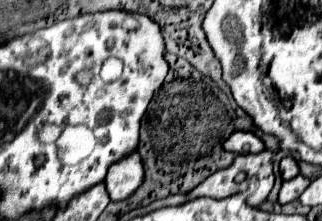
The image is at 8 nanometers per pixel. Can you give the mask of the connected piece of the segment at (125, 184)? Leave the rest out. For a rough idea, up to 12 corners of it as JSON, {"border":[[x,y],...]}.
{"border":[[135,152],[109,168],[105,186],[111,200],[127,200],[145,180]]}

